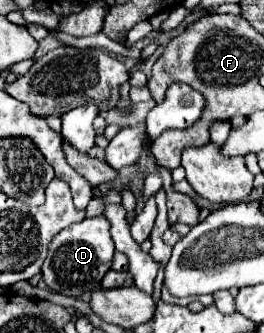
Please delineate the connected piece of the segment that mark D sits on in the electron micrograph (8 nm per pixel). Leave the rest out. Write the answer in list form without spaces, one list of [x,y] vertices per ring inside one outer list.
[[[103,215],[83,219],[81,223],[65,227],[51,239],[45,265],[41,267],[43,281],[53,293],[61,293],[67,297],[81,297],[101,287],[101,279],[111,269],[113,253],[115,245],[109,233],[109,221]]]

